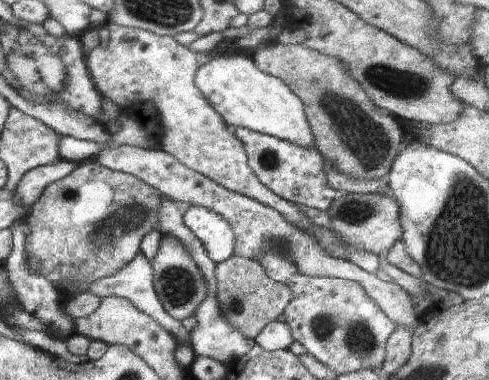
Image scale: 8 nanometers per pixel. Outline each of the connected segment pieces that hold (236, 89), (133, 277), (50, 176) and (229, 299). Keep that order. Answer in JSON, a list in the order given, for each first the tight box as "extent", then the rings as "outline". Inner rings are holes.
[{"extent":[194,49,316,148],"outline":[[[236,49],[214,53],[210,61],[199,65],[194,84],[231,129],[242,126],[246,130],[298,144],[300,148],[314,148],[316,145],[304,105],[290,86],[276,76],[264,74],[252,58],[237,53]]]},{"extent":[86,252,191,344],"outline":[[[138,252],[136,256],[129,262],[126,263],[126,266],[123,266],[121,269],[118,269],[118,272],[114,276],[109,276],[108,278],[102,278],[98,282],[92,284],[92,288],[88,286],[86,292],[92,292],[94,296],[98,298],[102,297],[120,297],[129,300],[138,310],[141,310],[145,315],[151,316],[164,328],[168,330],[170,334],[174,334],[174,338],[180,342],[180,344],[188,344],[191,342],[191,334],[182,326],[181,322],[174,320],[168,312],[164,310],[162,303],[159,301],[158,295],[156,294],[154,285],[153,285],[153,270],[150,261],[142,254]]]},{"extent":[12,159,77,208],"outline":[[[59,159],[54,164],[46,164],[34,168],[22,176],[22,180],[18,182],[18,186],[16,186],[16,190],[12,194],[18,200],[18,204],[22,204],[26,208],[31,208],[40,196],[42,196],[42,192],[46,190],[46,186],[50,182],[62,180],[64,176],[68,176],[70,171],[76,169],[77,165],[77,162]]]},{"extent":[216,254,292,340],"outline":[[[235,254],[216,265],[216,282],[222,316],[250,340],[255,340],[260,330],[276,321],[292,298],[290,288],[270,277],[257,260]]]}]

